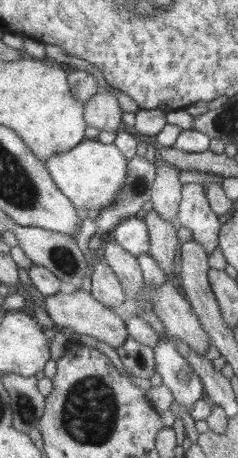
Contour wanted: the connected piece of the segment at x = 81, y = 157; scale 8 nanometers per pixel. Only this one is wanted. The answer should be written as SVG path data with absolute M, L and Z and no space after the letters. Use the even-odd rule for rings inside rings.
M84 139L70 151L53 155L44 161L58 189L70 199L79 212L104 210L117 198L124 187L127 159L114 144L104 144L97 139Z

